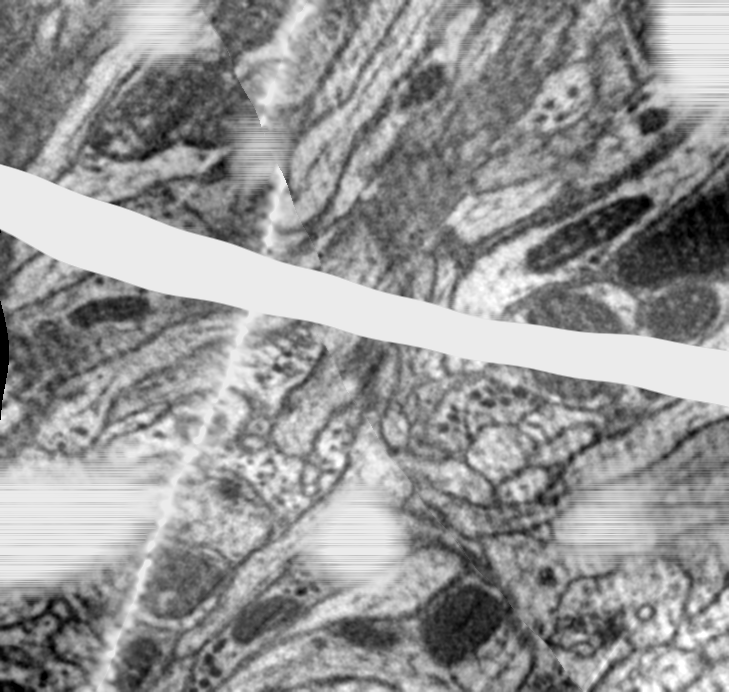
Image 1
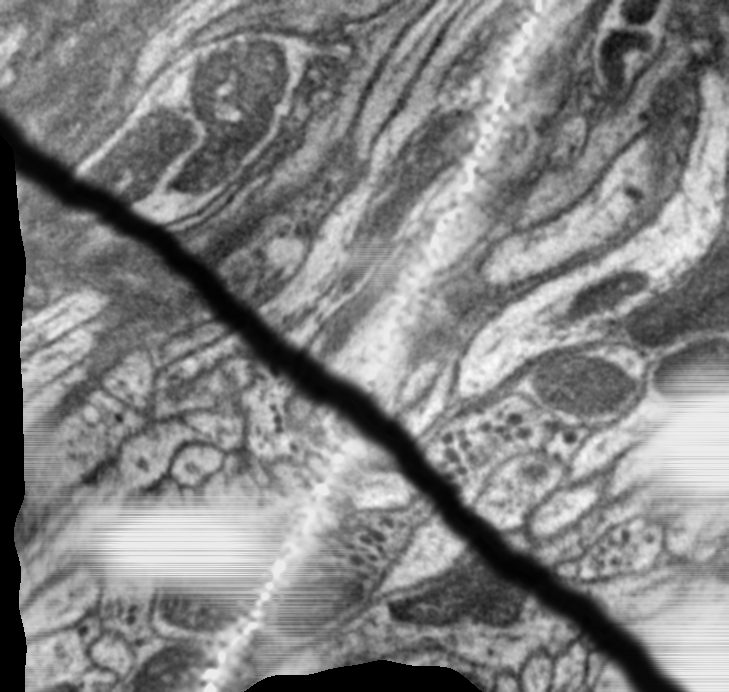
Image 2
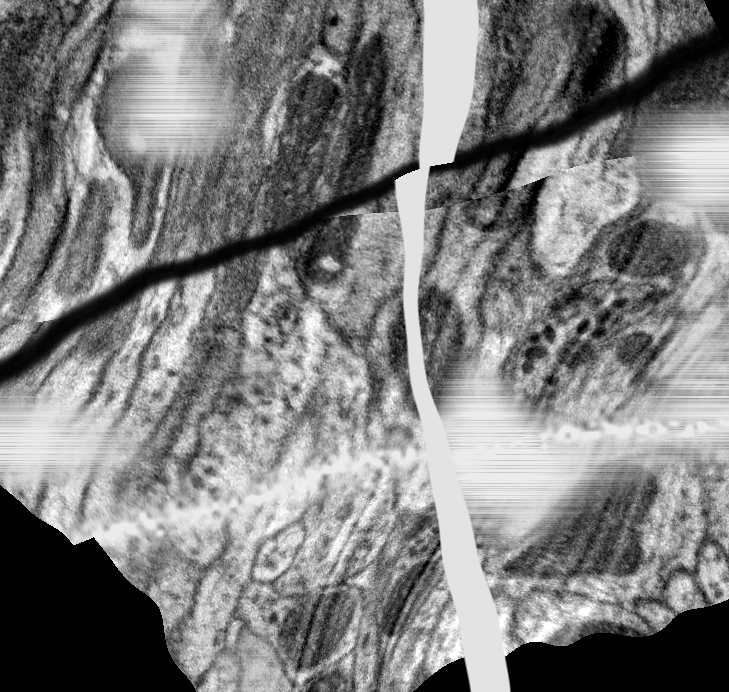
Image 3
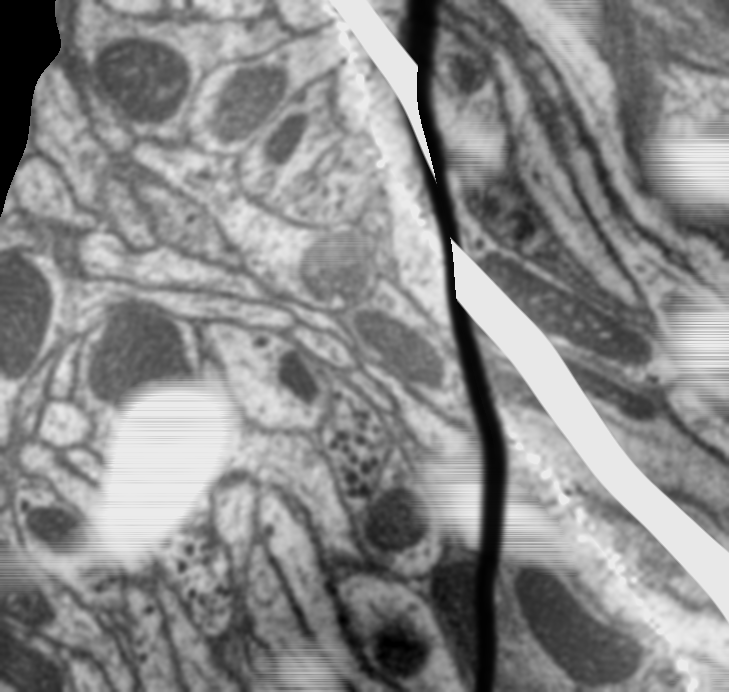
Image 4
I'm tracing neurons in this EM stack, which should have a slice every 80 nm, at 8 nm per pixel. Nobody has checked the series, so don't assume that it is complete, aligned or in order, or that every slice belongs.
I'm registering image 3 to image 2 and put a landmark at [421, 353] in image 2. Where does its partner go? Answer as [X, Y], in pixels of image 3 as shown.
[474, 267]

